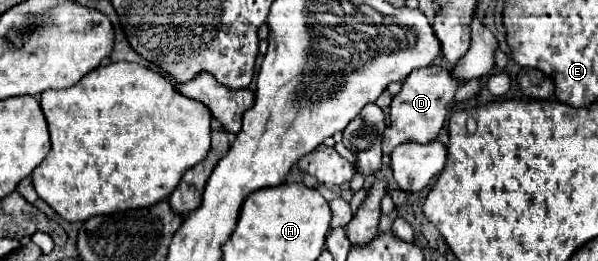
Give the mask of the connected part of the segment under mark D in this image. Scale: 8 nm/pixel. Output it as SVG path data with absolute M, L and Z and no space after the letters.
M423 67L413 69L409 77L403 81L403 89L393 97L389 107L389 125L383 131L383 155L389 155L397 145L407 141L417 143L429 143L435 141L439 129L443 127L447 113L451 109L451 103L471 99L479 93L481 83L477 79L473 81L453 81L449 77L449 69L443 67Z

